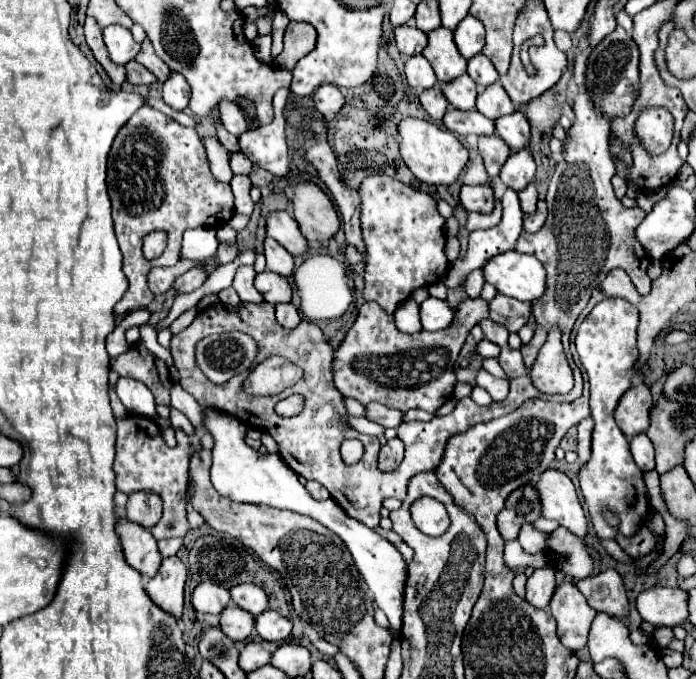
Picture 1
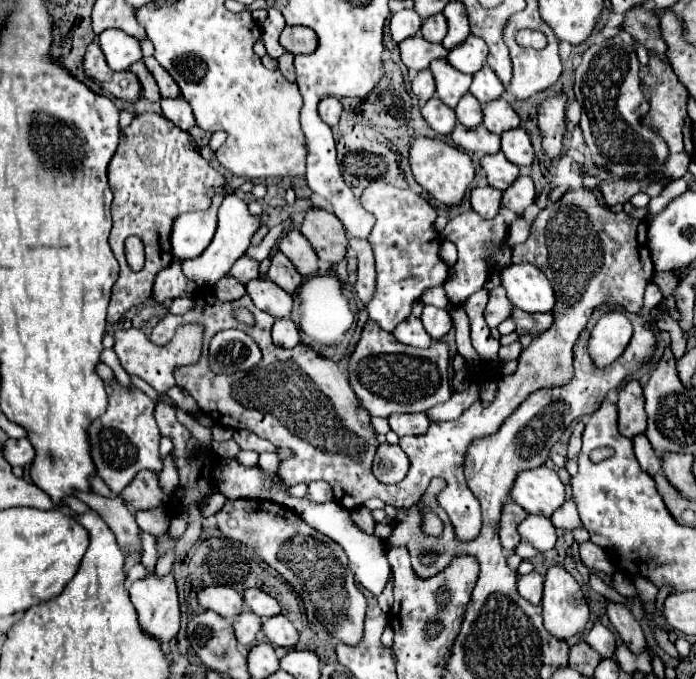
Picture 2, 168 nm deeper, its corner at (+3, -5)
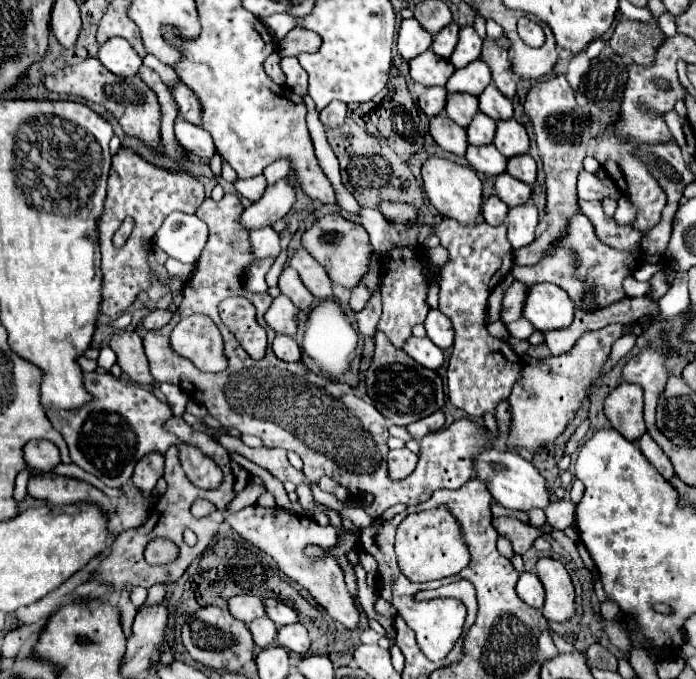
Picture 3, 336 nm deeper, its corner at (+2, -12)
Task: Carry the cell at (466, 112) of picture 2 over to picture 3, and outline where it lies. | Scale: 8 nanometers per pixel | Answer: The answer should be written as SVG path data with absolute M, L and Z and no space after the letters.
M482 112L472 120L470 128L466 128L468 132L468 142L474 146L486 146L492 144L494 140L494 132L496 132L496 122L490 120L488 116L482 116Z

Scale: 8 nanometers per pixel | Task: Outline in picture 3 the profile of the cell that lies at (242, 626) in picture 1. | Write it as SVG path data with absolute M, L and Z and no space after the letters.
M258 618L258 620L250 622L248 628L250 628L252 636L254 636L256 646L260 646L260 648L268 648L270 644L274 644L276 634L278 634L278 628L270 618Z

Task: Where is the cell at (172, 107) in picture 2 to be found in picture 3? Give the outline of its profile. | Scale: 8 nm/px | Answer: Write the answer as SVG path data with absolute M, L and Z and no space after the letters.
M182 118L176 120L176 138L186 152L192 152L204 160L210 160L216 154L212 136L204 128L194 126Z

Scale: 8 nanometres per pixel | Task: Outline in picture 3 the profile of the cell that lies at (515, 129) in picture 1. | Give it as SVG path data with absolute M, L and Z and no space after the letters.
M514 156L514 160L508 160L508 174L514 176L516 180L524 184L534 184L536 182L536 162L534 158L528 156Z

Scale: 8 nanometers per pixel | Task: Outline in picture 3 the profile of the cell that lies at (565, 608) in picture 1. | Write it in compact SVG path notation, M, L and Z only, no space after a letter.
M540 558L536 562L536 574L546 590L546 602L542 606L546 620L570 620L574 614L574 586L564 564L554 558Z

